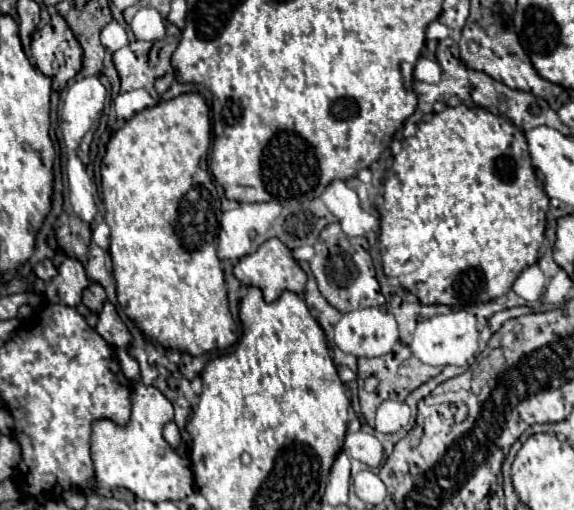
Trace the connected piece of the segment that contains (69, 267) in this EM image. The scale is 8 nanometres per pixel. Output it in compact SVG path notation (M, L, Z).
M66 258L58 274L50 280L46 288L46 298L56 304L66 304L66 306L78 306L82 300L82 290L88 288L90 280L86 276L86 270L78 258Z

